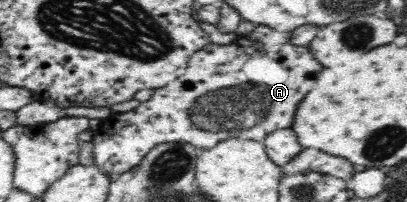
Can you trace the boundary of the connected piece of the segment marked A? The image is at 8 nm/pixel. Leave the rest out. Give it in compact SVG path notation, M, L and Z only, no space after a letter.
M256 25L256 28L254 28L250 34L237 36L237 39L230 46L228 44L222 44L222 46L220 46L220 44L208 44L206 48L202 48L201 51L196 51L190 57L187 70L182 76L179 76L176 80L173 80L170 84L162 88L153 89L153 94L149 100L141 102L137 108L128 112L121 114L112 112L111 116L102 120L99 128L94 131L91 140L93 144L94 164L96 164L96 167L98 167L104 175L110 179L114 179L117 178L118 175L129 171L132 167L138 166L142 158L151 151L151 148L165 142L190 143L199 149L209 149L223 140L236 137L263 142L266 135L269 135L272 131L291 126L294 122L295 114L298 111L298 104L300 104L301 100L306 97L306 94L314 88L315 82L323 69L324 65L321 65L320 62L314 59L314 53L310 51L309 46L295 46L291 44L290 33L280 32L264 25Z

